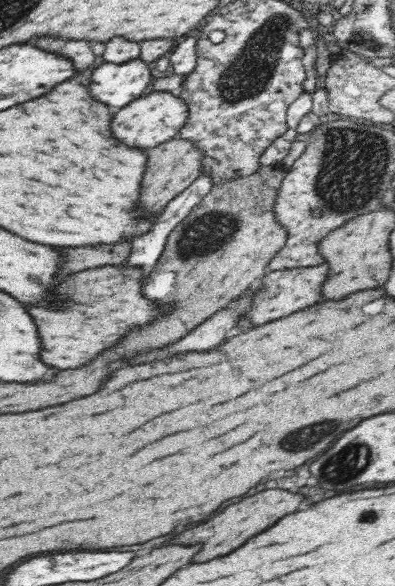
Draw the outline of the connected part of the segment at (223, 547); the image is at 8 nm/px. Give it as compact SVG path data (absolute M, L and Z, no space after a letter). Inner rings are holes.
M263 490L255 496L249 496L245 498L243 502L239 504L233 504L229 508L225 508L223 512L219 512L217 516L213 516L209 522L205 524L199 524L179 536L175 536L171 540L171 544L185 544L185 546L191 546L191 544L197 544L201 542L203 548L199 552L199 556L195 556L193 562L207 562L211 558L217 558L217 556L225 556L227 552L233 552L235 548L243 546L251 536L255 536L257 532L263 532L267 530L271 524L275 524L279 518L295 512L299 508L299 504L303 502L303 496L301 494L291 494L287 490Z

